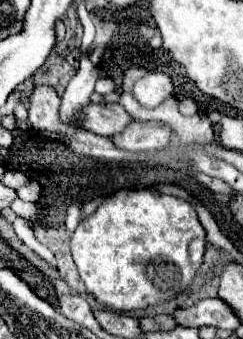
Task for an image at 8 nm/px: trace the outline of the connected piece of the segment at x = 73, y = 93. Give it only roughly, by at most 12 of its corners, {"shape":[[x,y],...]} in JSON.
{"shape":[[82,55],[80,69],[61,98],[60,119],[90,103],[98,71]]}

